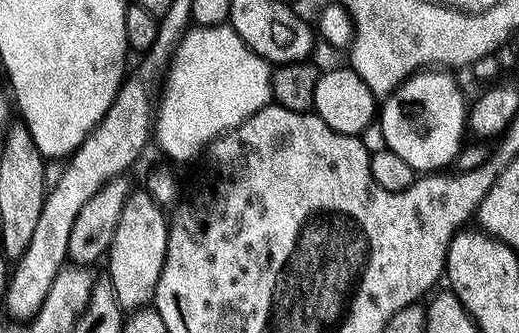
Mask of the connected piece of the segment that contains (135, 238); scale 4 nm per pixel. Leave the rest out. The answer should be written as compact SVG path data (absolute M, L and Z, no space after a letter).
M131 190L128 201L124 201L124 209L120 209L120 221L116 221L116 233L112 237L112 245L108 252L108 264L110 271L108 278L112 281L112 289L116 289L116 301L122 307L123 312L133 313L145 308L151 302L156 293L156 285L160 281L160 273L164 269L164 257L168 249L168 215L163 204L157 203L149 190Z

